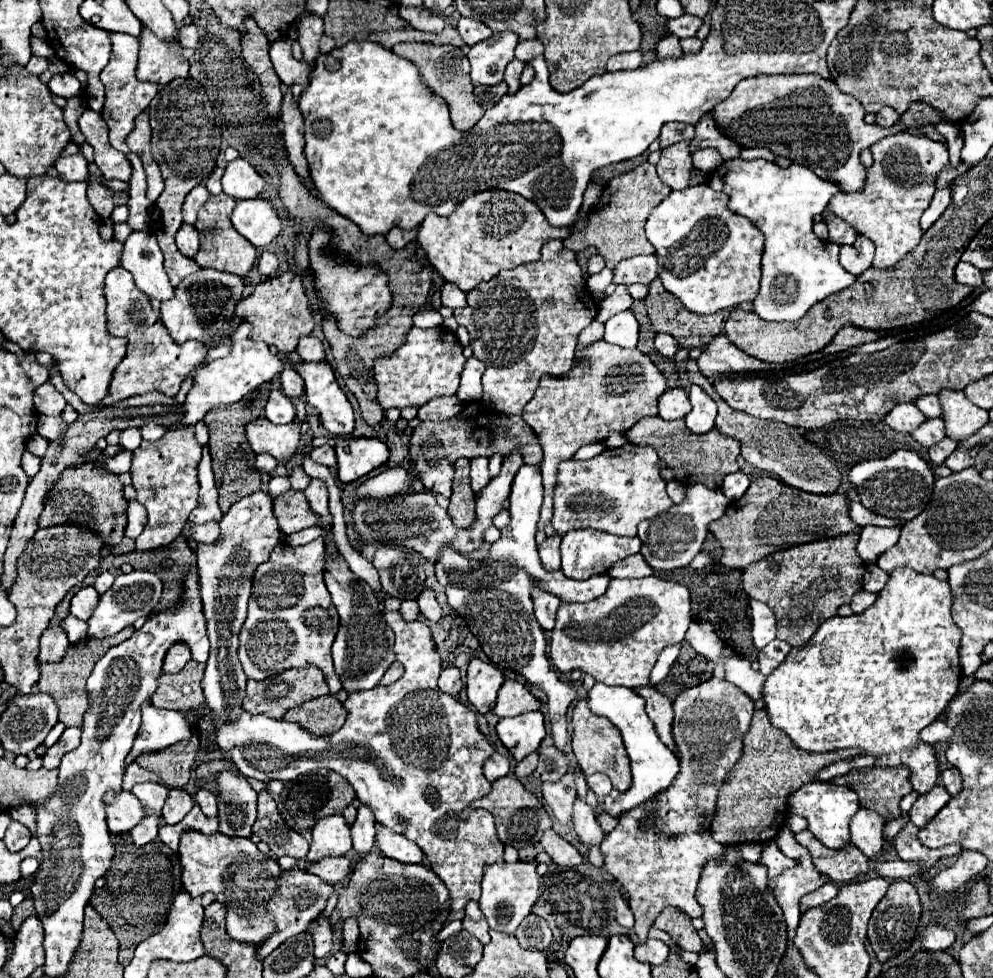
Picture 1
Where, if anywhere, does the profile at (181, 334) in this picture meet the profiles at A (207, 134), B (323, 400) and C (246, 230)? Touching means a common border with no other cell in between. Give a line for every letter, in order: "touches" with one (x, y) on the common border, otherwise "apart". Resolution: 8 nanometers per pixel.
A: touches (186, 277)
B: apart
C: apart

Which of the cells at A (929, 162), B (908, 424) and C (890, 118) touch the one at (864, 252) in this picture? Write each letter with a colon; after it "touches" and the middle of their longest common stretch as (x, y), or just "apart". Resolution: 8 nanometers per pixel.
A: touches (874, 246)
B: apart
C: apart

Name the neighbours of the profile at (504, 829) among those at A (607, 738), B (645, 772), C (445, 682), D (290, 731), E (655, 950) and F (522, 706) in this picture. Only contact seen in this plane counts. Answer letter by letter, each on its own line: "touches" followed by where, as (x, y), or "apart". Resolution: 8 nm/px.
A: apart
B: apart
C: apart
D: touches (489, 813)
E: apart
F: apart

